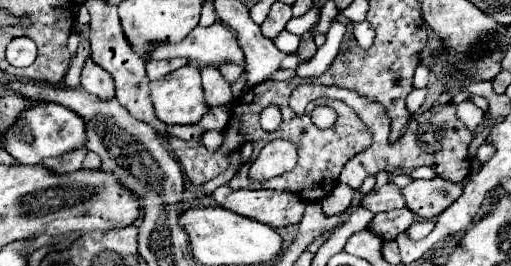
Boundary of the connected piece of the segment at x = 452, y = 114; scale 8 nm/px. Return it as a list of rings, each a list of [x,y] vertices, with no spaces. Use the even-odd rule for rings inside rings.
[[[438,104],[432,106],[428,112],[418,114],[412,118],[410,126],[404,132],[404,138],[398,144],[382,144],[382,136],[372,140],[368,148],[354,154],[340,172],[340,182],[358,190],[358,186],[368,176],[376,176],[378,172],[410,172],[418,166],[434,168],[442,178],[450,182],[460,182],[470,174],[470,158],[468,158],[468,144],[472,140],[472,132],[462,124],[456,116],[456,104]]]

